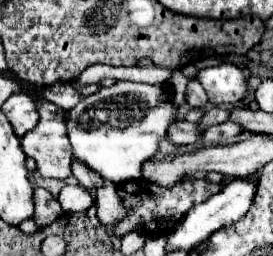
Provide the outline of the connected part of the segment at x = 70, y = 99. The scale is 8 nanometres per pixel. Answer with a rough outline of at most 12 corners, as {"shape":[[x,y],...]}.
{"shape":[[70,84],[42,88],[29,93],[70,110],[76,106],[80,94]]}

